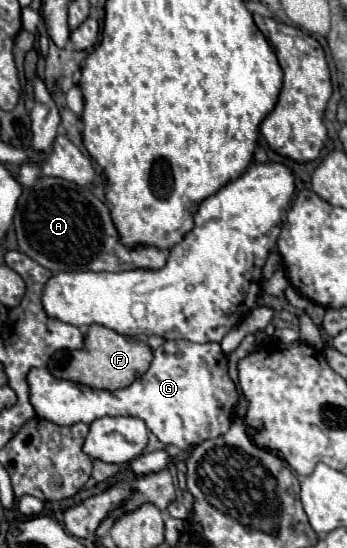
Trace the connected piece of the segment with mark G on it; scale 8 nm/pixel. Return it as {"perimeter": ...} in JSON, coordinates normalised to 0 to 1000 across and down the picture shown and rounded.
{"perimeter":[[[476,622],[447,637],[441,666],[418,677],[418,684],[395,688],[372,706],[331,714],[262,710],[228,699],[205,699],[187,692],[159,692],[135,673],[89,673],[78,684],[89,706],[89,739],[118,765],[141,765],[164,776],[210,776],[210,772],[268,772],[303,757],[378,757],[418,768],[424,783],[476,812],[504,812],[516,819],[568,816],[591,801],[620,801],[643,794],[666,779],[666,750],[683,739],[683,710],[654,681],[654,648],[637,641],[631,626],[545,626],[545,622]]]}

